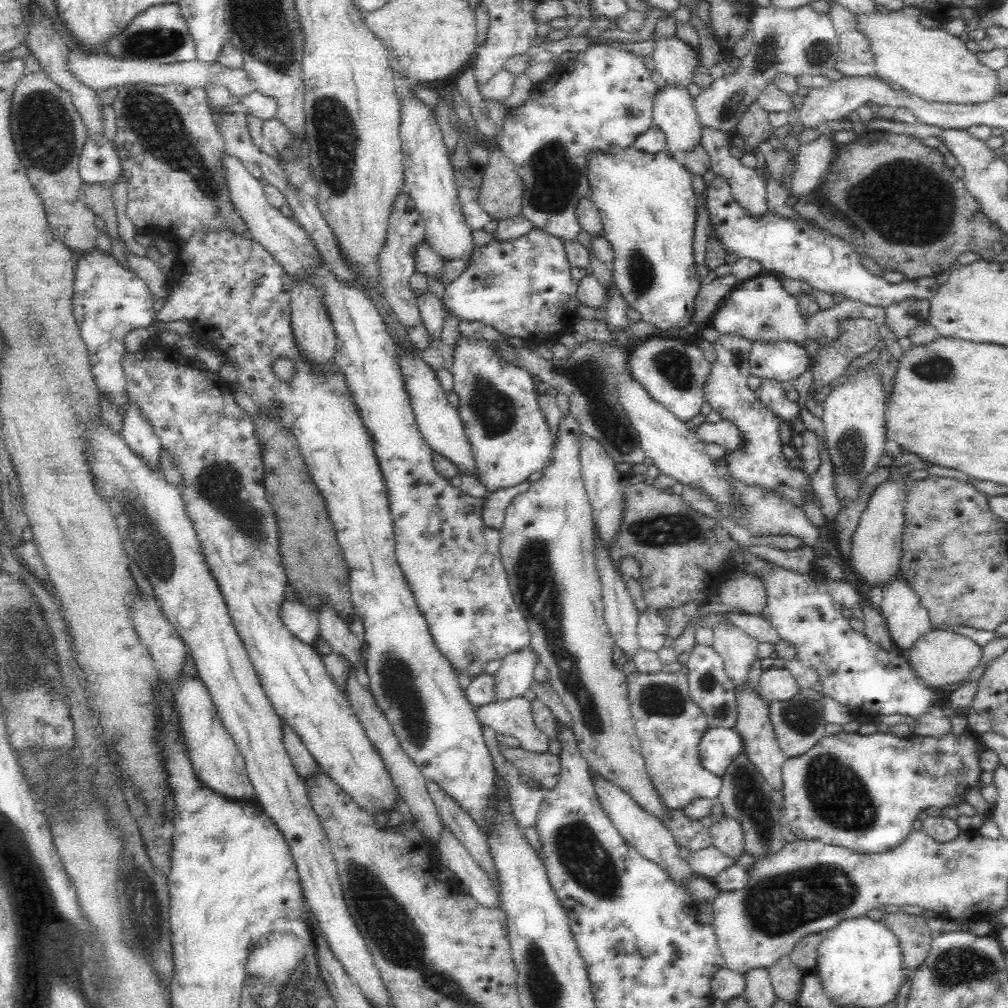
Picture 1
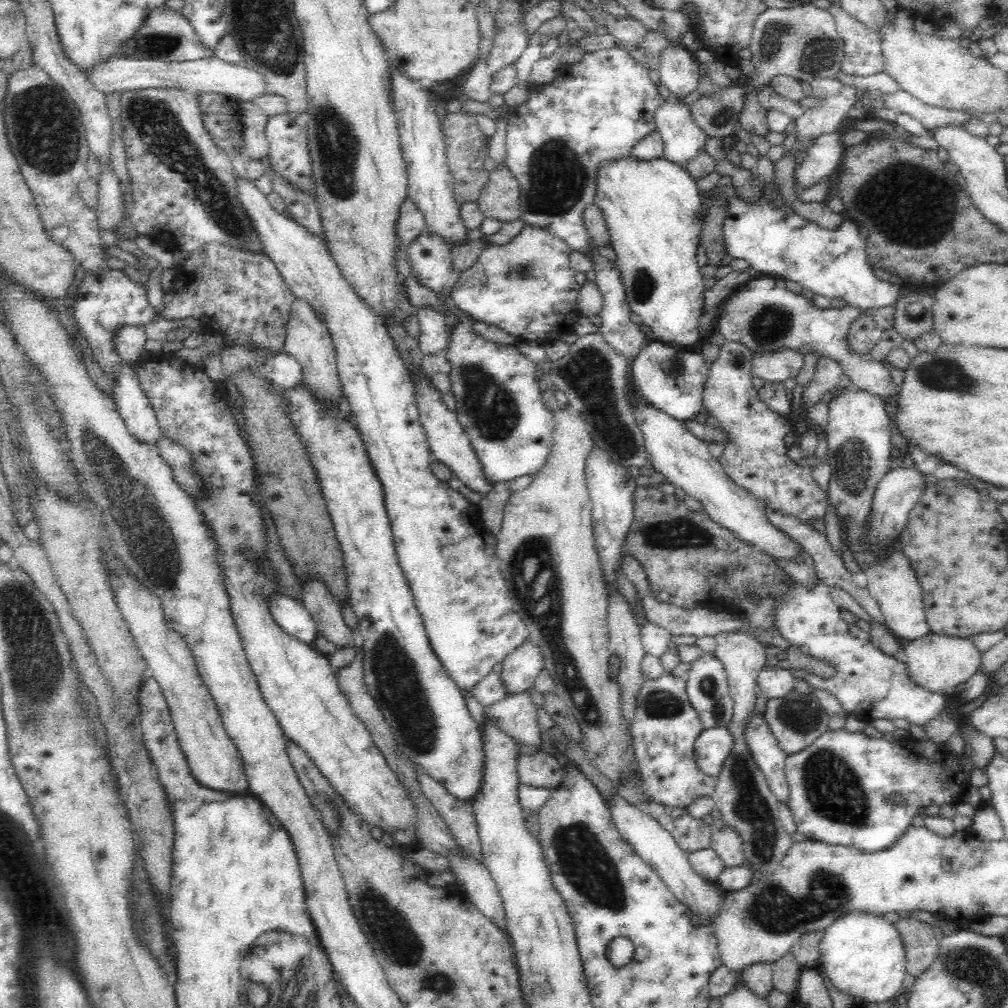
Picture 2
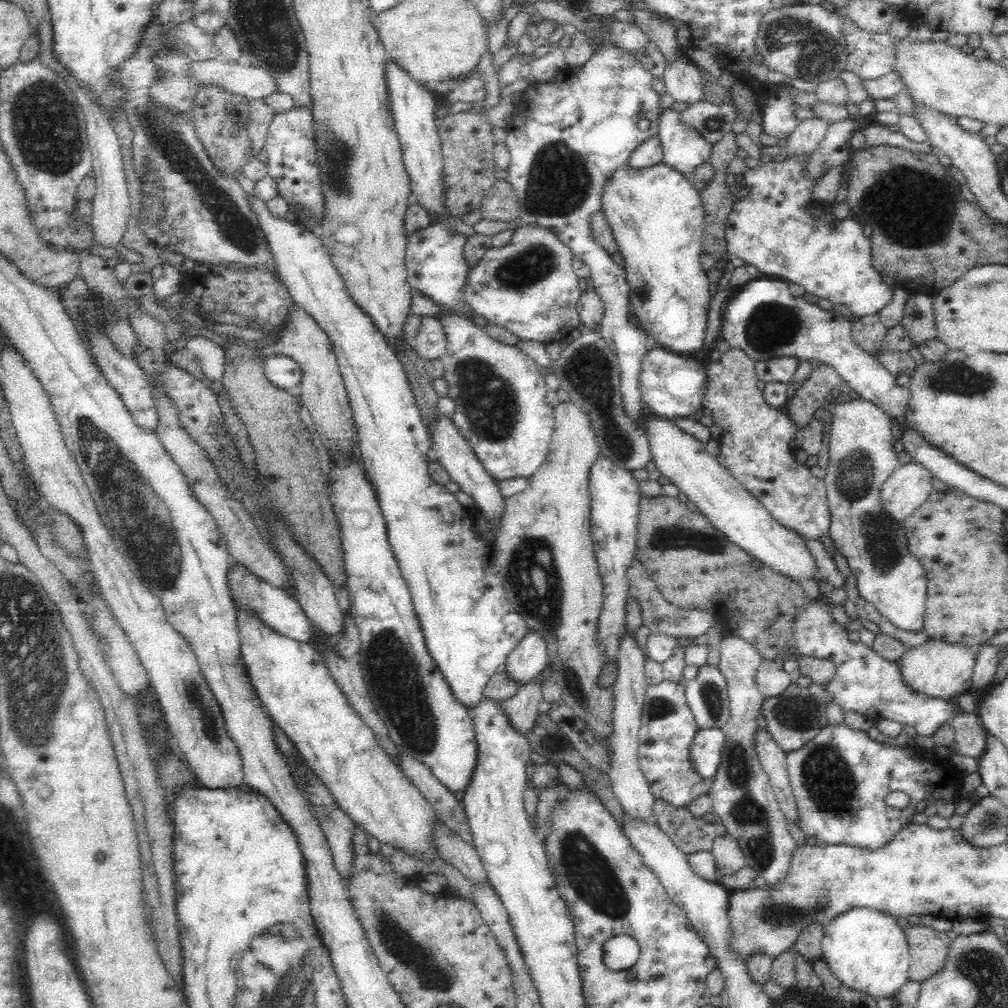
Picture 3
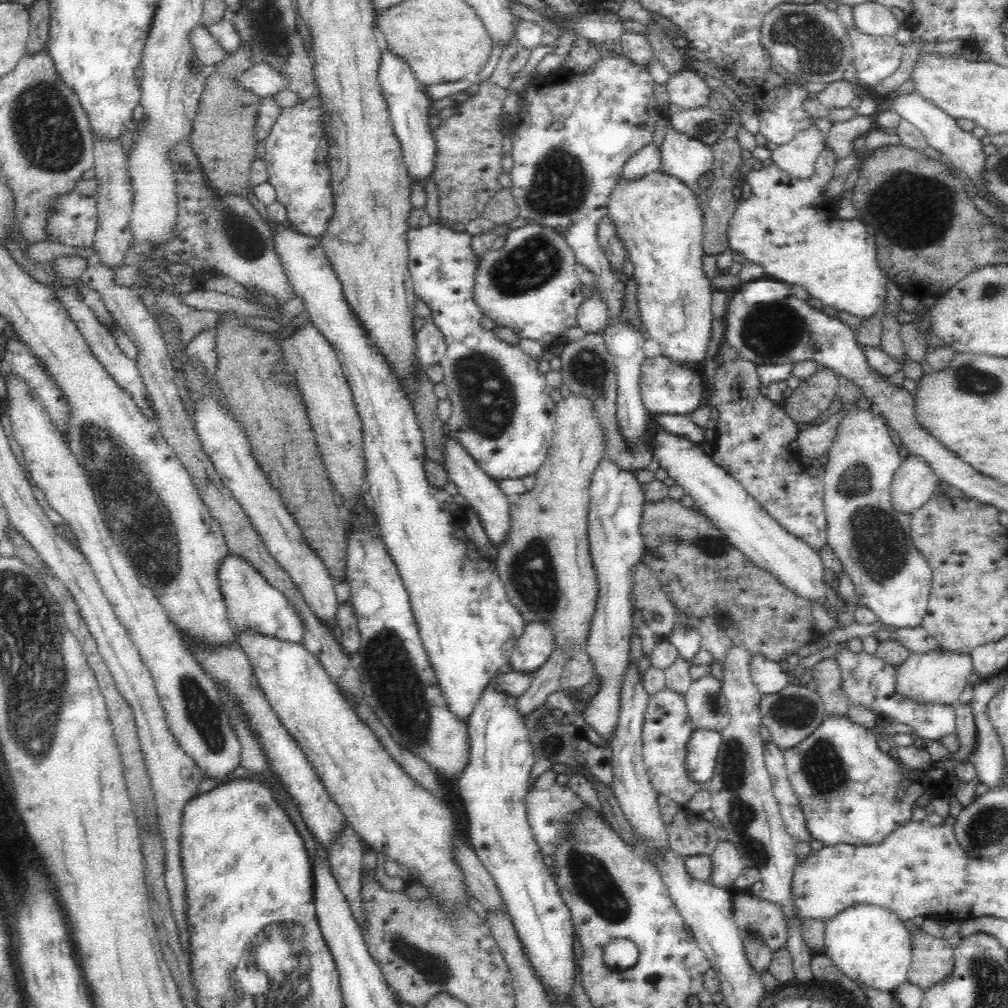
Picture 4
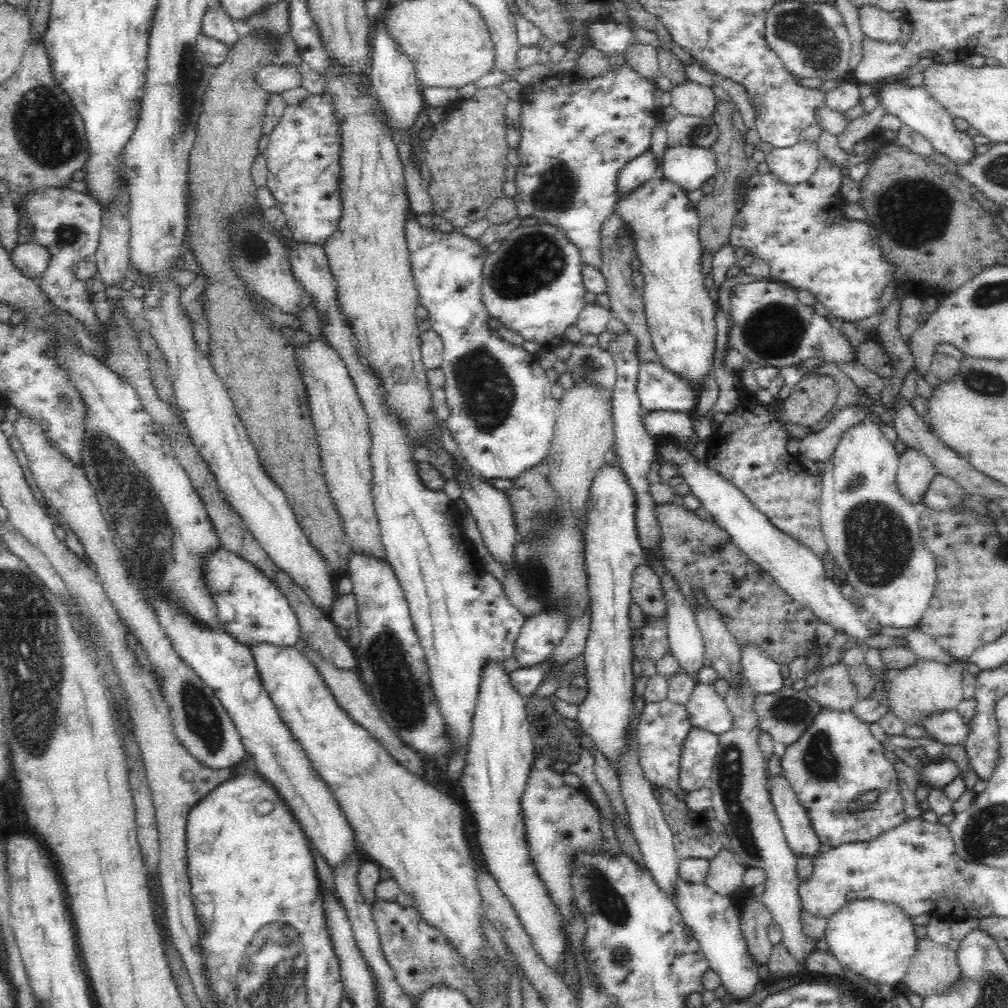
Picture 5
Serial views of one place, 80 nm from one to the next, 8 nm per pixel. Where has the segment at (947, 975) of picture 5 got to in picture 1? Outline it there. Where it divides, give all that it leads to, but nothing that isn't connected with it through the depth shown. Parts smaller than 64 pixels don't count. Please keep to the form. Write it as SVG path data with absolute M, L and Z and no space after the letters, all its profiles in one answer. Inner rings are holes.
M904 911L889 914L882 920L896 935L902 949L903 964L911 973L927 960L930 954L932 931L923 916L914 916Z

